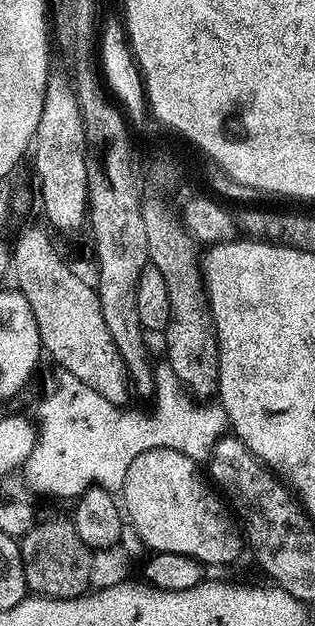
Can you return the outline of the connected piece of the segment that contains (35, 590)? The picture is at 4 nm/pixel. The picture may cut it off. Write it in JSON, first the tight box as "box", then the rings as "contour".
{"box":[20,520,93,598],"contour":[[[70,520],[33,525],[20,542],[24,585],[33,595],[42,598],[80,598],[92,586],[93,553],[89,546],[82,544],[82,536],[78,536],[76,525]]]}

